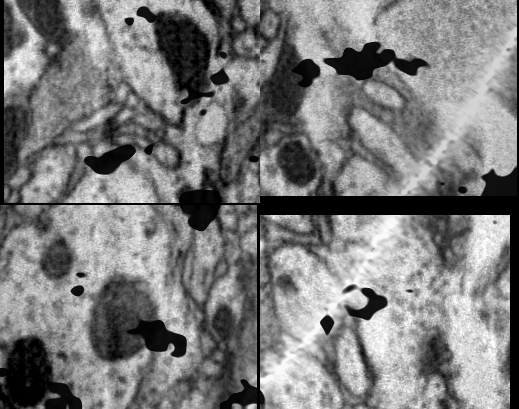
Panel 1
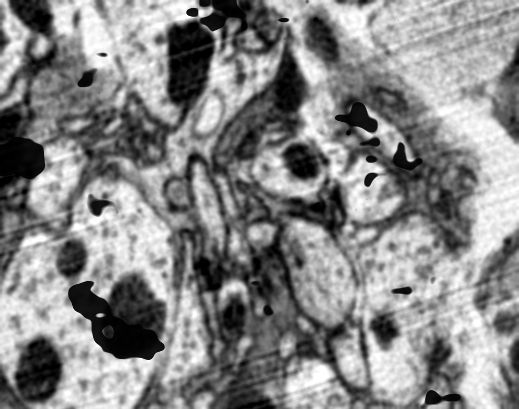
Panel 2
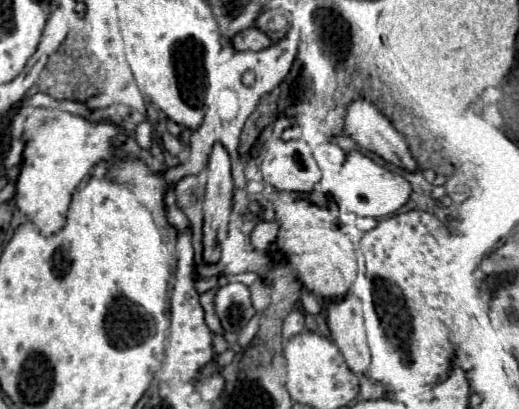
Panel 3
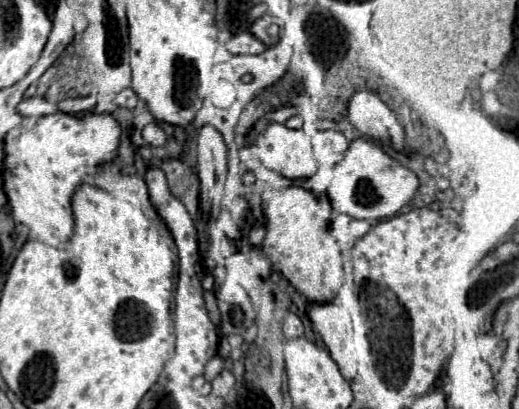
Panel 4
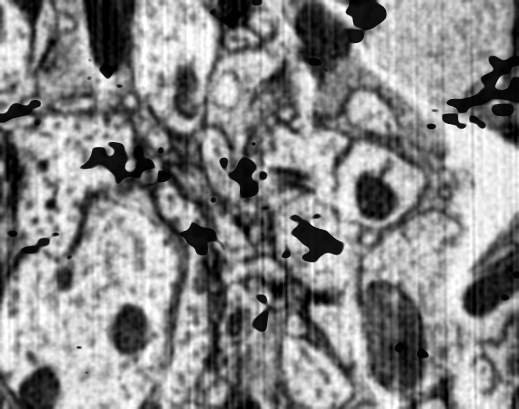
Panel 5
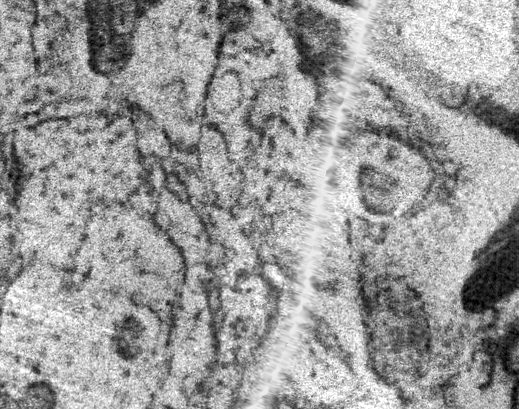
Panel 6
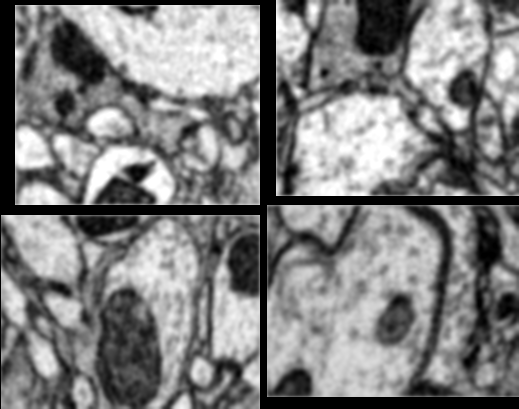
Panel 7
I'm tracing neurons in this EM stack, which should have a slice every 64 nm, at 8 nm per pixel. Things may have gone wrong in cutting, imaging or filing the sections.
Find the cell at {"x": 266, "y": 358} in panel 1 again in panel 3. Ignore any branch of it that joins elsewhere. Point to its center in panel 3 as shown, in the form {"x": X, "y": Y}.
{"x": 293, "y": 325}

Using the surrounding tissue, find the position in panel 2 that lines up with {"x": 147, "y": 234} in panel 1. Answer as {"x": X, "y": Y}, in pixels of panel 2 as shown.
{"x": 153, "y": 227}

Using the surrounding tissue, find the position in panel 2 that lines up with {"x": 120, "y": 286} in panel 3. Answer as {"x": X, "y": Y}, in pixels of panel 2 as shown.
{"x": 129, "y": 280}

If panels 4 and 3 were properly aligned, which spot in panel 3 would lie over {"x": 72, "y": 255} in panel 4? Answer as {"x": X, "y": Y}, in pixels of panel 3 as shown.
{"x": 64, "y": 253}

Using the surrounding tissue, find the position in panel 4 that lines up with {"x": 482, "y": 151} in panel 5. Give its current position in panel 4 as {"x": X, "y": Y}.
{"x": 484, "y": 155}

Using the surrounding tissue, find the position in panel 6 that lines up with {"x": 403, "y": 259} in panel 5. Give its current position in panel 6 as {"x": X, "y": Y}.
{"x": 405, "y": 253}

